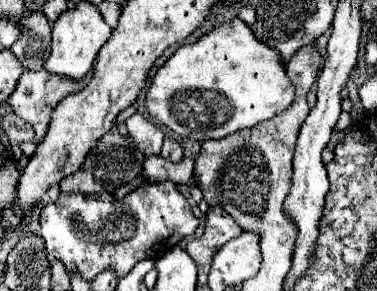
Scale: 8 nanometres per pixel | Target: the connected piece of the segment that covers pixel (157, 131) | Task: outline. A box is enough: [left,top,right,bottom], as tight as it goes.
[127,112,163,156]

